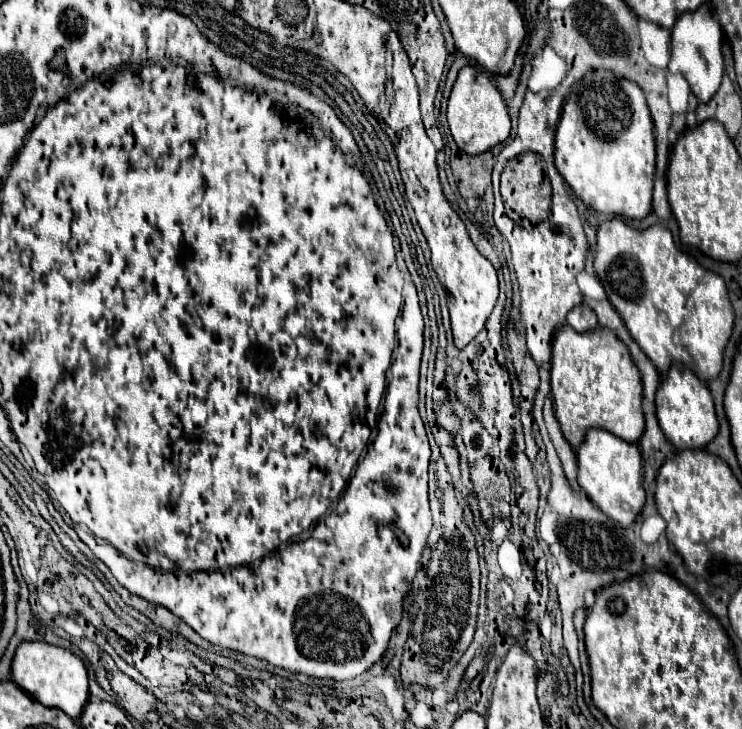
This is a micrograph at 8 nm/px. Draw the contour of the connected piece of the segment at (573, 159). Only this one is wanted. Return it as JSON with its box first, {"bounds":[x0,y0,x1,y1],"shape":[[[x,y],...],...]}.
{"bounds":[555,70,655,220],"shape":[[[591,70],[575,82],[555,134],[555,166],[589,208],[631,220],[645,218],[653,196],[655,134],[643,90],[609,70]]]}

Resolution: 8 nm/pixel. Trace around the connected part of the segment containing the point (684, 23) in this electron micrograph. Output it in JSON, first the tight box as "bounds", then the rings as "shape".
{"bounds":[669,4,725,102],"shape":[[[703,4],[695,12],[683,14],[673,26],[669,72],[683,74],[691,86],[691,92],[699,98],[699,102],[709,102],[721,86],[721,78],[725,72],[723,54],[721,54],[721,36],[723,32],[711,4]]]}

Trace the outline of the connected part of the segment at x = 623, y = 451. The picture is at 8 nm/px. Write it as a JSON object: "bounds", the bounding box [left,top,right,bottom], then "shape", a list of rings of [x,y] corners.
{"bounds":[577,428,645,528],"shape":[[[591,428],[585,442],[577,450],[579,462],[579,486],[587,492],[591,502],[595,502],[609,518],[619,522],[623,528],[631,526],[645,506],[643,488],[643,458],[637,444],[625,442],[603,428]]]}

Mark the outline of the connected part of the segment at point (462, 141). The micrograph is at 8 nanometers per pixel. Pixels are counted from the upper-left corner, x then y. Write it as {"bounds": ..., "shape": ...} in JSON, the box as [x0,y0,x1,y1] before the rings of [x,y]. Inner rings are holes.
{"bounds":[447,66,511,154],"shape":[[[473,66],[461,68],[461,72],[455,80],[455,86],[449,96],[447,120],[449,120],[449,128],[451,128],[451,134],[453,134],[459,150],[463,150],[467,154],[487,152],[489,148],[505,142],[509,138],[509,130],[511,130],[509,112],[507,112],[507,106],[499,94],[497,86],[489,78],[489,74],[479,72]]]}

